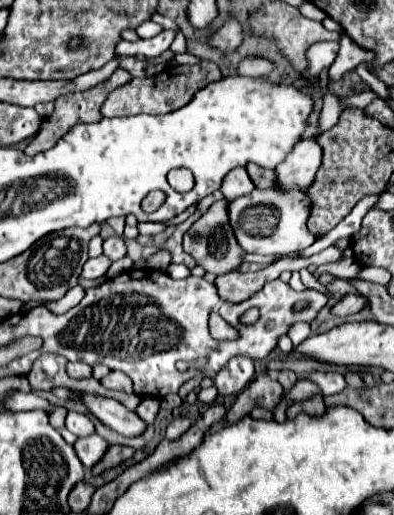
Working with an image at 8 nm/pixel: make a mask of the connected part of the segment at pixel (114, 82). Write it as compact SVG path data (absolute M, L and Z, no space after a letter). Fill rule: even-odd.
M115 69L113 75L111 75L107 81L103 81L103 83L99 83L99 85L87 89L87 91L81 91L81 93L69 93L69 95L59 97L59 99L55 101L55 111L53 111L53 115L47 117L47 119L43 119L41 131L39 131L39 133L33 137L33 141L27 145L25 153L27 153L27 155L43 153L43 151L51 149L51 147L53 147L65 133L69 133L77 123L95 123L95 121L99 121L99 119L101 119L99 109L101 109L101 103L105 101L105 97L107 97L115 87L123 85L123 83L129 81L129 79L131 79L131 75L129 75L127 71Z

